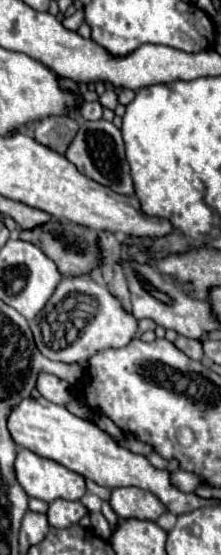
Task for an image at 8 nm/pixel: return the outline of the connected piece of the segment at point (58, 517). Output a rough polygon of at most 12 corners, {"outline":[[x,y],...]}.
{"outline":[[56,499],[48,523],[56,529],[76,525],[88,509],[80,501]]}

